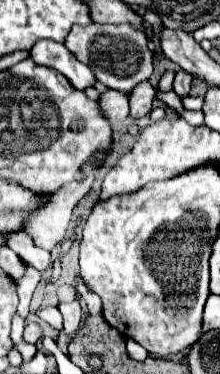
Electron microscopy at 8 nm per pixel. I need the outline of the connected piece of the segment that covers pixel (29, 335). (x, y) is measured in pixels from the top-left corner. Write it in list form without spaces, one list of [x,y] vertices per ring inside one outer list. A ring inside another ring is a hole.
[[[27,323],[24,329],[24,340],[27,343],[31,344],[38,344],[40,338],[42,336],[42,329],[41,327],[36,323]]]

